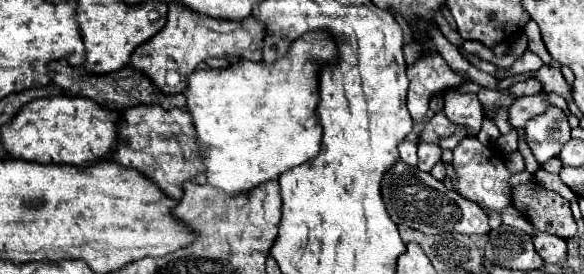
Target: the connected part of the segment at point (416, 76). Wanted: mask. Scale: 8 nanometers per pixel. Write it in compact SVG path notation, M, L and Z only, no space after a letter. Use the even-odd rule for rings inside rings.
M439 53L425 55L415 65L407 67L407 77L409 77L407 107L413 121L425 119L425 113L429 109L429 99L433 93L453 89L465 83L463 77L459 77L449 69L449 65Z

